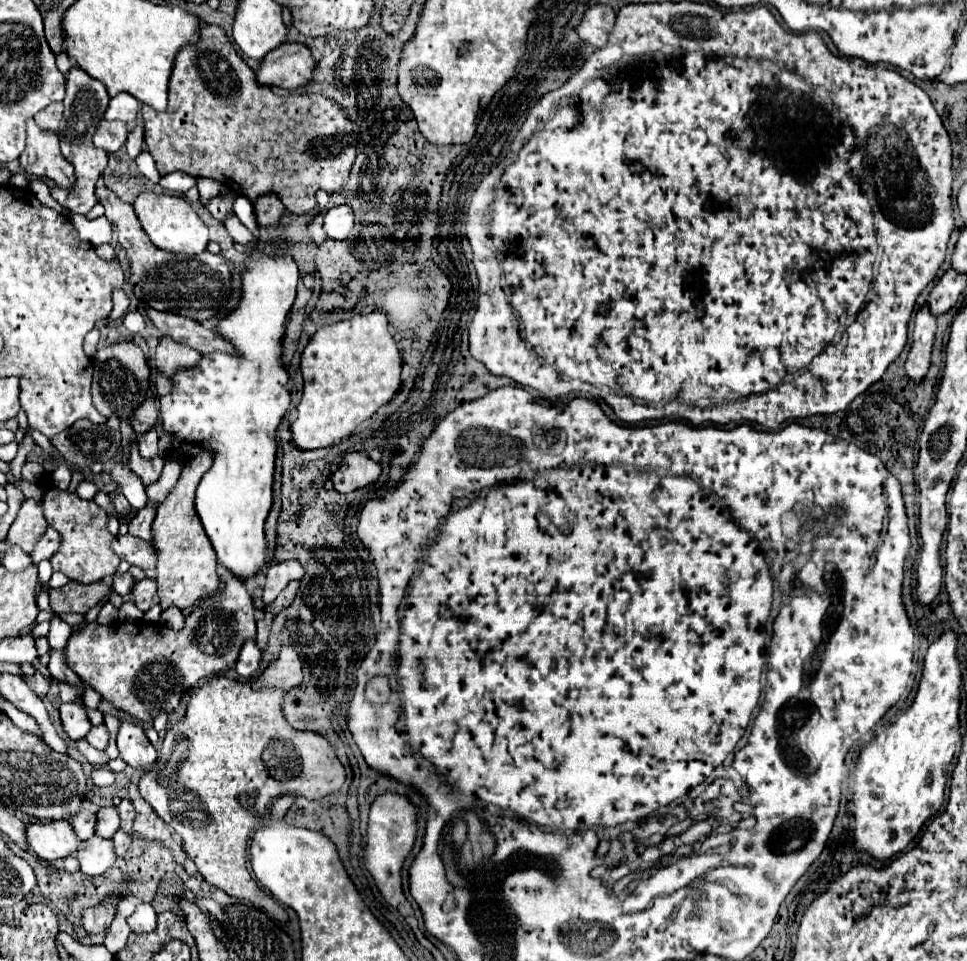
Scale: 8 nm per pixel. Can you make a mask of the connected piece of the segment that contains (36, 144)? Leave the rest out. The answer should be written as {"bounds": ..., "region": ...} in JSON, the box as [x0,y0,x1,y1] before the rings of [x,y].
{"bounds":[19,120,75,188],"region":[[[35,120],[27,122],[27,146],[19,156],[21,168],[27,174],[51,178],[59,188],[75,188],[75,170],[59,150],[57,134],[43,134]]]}

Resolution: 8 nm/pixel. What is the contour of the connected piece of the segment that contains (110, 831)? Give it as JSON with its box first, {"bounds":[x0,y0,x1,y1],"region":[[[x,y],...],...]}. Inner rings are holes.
{"bounds":[97,806,121,838],"region":[[[109,806],[109,808],[99,808],[97,810],[97,834],[103,836],[103,838],[113,838],[113,834],[119,830],[119,824],[121,824],[121,818],[119,818],[119,812],[117,808]]]}

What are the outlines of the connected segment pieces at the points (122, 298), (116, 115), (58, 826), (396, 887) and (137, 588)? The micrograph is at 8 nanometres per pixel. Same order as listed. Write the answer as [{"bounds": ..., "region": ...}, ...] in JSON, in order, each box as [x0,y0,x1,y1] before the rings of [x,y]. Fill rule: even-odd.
[{"bounds":[111,288,129,314],"region":[[[121,288],[113,290],[113,310],[111,314],[125,314],[129,308],[129,298],[125,296],[125,292]]]},{"bounds":[105,92,141,124],"region":[[[121,92],[115,98],[111,98],[109,108],[105,112],[105,120],[121,120],[125,124],[133,124],[139,108],[141,108],[141,102],[137,98],[133,98],[127,92]]]},{"bounds":[27,820,83,864],"region":[[[69,820],[47,822],[47,824],[29,824],[27,826],[27,842],[31,850],[47,860],[49,864],[59,864],[67,856],[73,856],[83,840],[77,836],[73,824]]]},{"bounds":[365,792,419,916],"region":[[[385,792],[375,798],[369,812],[369,828],[367,828],[367,848],[365,848],[365,866],[373,874],[381,894],[385,900],[395,906],[403,916],[411,916],[413,908],[409,900],[403,894],[403,882],[401,882],[401,868],[407,856],[413,850],[415,838],[417,838],[417,818],[419,818],[419,806],[413,804],[405,794],[397,792]]]},{"bounds":[131,578,157,610],"region":[[[143,578],[139,580],[131,590],[131,600],[137,604],[139,610],[149,610],[157,600],[157,580],[155,578]]]}]

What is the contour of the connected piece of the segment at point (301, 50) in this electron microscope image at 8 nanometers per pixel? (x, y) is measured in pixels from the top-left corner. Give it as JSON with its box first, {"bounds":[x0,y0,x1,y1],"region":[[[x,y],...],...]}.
{"bounds":[257,42,317,90],"region":[[[297,42],[275,48],[267,58],[263,58],[257,72],[257,80],[265,86],[279,86],[285,90],[297,90],[307,86],[313,80],[317,62],[311,56],[311,50]]]}

